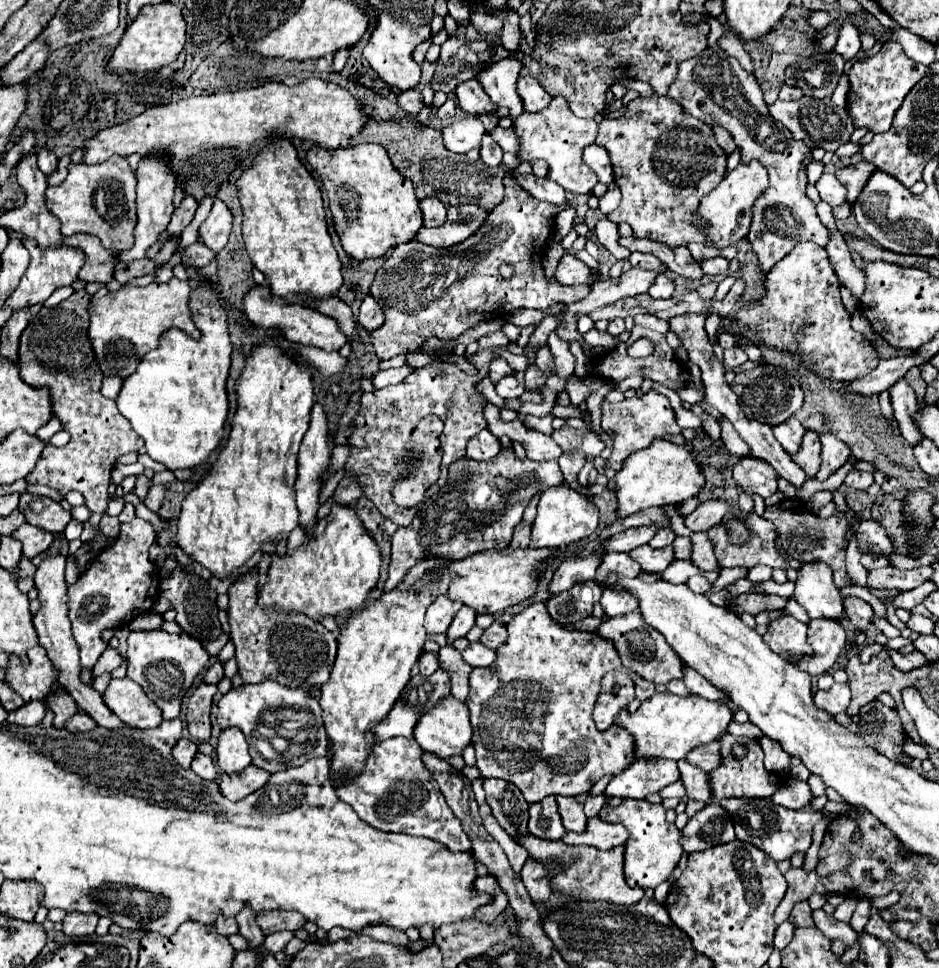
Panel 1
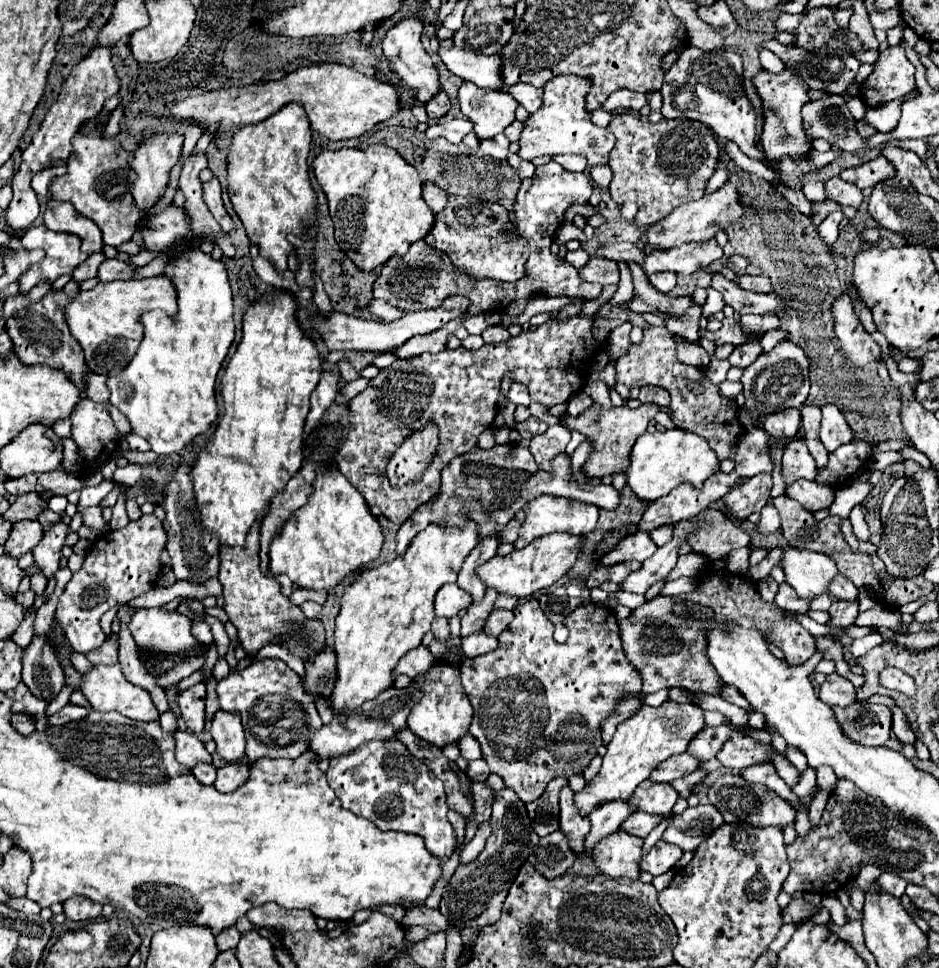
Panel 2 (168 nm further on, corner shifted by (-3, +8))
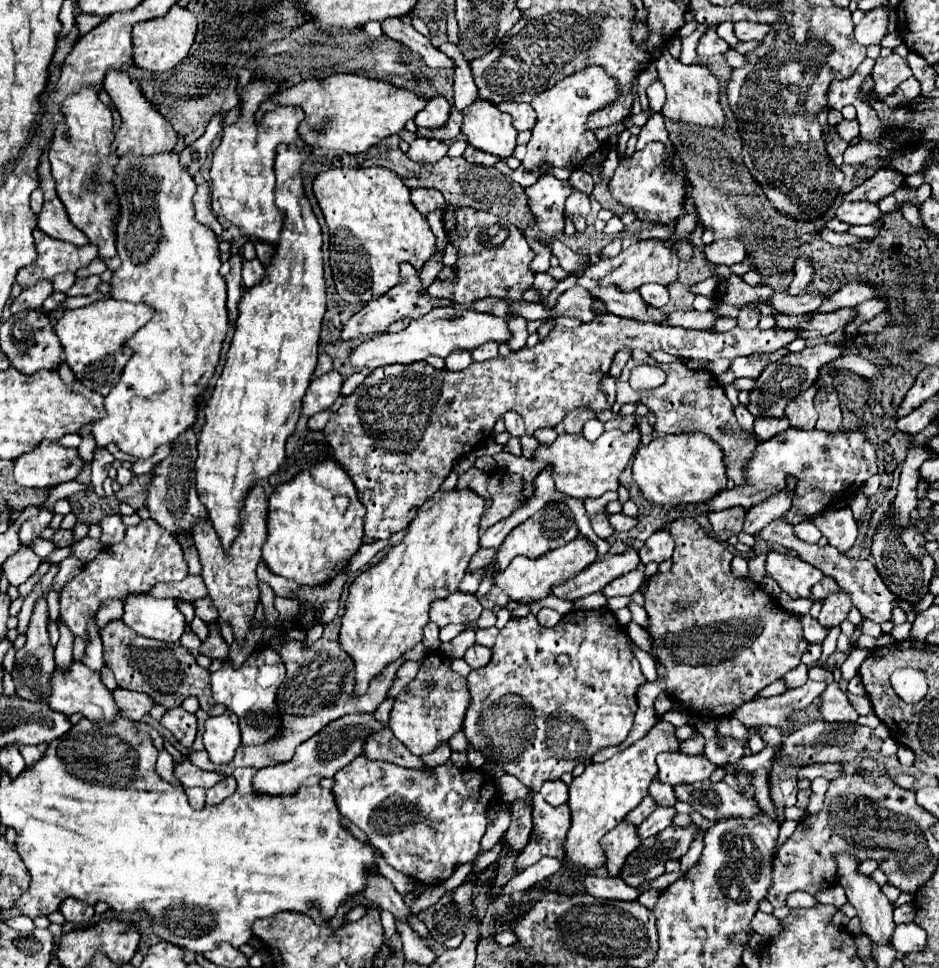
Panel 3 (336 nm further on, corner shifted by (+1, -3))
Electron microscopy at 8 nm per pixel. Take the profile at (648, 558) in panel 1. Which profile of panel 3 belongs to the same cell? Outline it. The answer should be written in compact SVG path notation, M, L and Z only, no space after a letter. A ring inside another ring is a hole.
M626 549L620 555L612 555L604 561L594 561L592 565L588 565L580 575L568 579L566 583L562 583L560 587L556 587L556 591L552 591L552 595L564 597L564 599L580 599L586 597L590 593L602 591L610 581L614 581L620 575L626 575L628 571L634 571L640 565L640 557L636 549Z

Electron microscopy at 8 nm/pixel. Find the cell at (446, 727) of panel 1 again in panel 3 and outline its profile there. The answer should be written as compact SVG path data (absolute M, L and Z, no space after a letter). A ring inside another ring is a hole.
M430 651L424 657L418 675L396 697L388 725L394 731L396 739L400 739L400 743L404 743L414 755L426 755L432 753L438 745L448 743L452 735L456 735L462 729L466 707L466 679L450 669L448 659L440 651Z

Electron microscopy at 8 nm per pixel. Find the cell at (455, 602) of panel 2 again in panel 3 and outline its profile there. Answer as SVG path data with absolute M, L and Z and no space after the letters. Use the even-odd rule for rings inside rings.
M456 591L448 595L446 599L436 599L430 607L430 621L434 621L438 627L450 625L450 623L466 623L476 621L482 613L482 605L472 593Z

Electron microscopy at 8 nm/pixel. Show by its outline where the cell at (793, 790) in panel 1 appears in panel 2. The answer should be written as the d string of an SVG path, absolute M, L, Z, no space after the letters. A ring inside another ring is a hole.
M806 768L802 772L800 782L792 788L792 792L800 798L800 806L808 806L810 798L814 796L814 790L816 790L816 772L812 768Z

